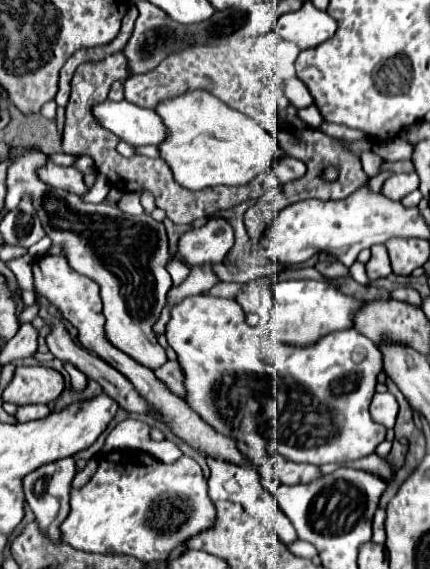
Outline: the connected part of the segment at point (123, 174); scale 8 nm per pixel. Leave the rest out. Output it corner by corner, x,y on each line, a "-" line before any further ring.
121,51
107,57
101,63
85,63
75,71
75,77
71,81
71,87
73,87
71,99
67,103
67,121
65,121
65,131
63,131
63,153
75,155
75,157
89,155
95,163
97,173
105,175
109,179
109,183
121,191
149,191
149,193
153,193
155,205
159,209
163,209
167,213
167,217
177,225
189,225
199,217
211,217
221,209
233,209
235,205
249,201
249,199
257,199
265,193
265,189
267,189
265,187
265,173
259,175
259,179
253,179
251,183
247,183
243,187
209,187
203,191
189,191
173,179
171,171
167,169
167,165
161,159
149,159
149,157
141,157
141,155
133,155
133,157
119,155
115,149
119,137
113,135
111,131
103,129
97,123
97,119
93,117
93,105
105,101
111,85
117,79
123,79
127,75
129,75
127,59

